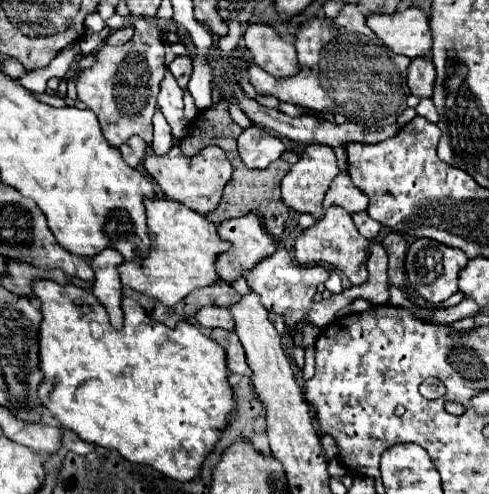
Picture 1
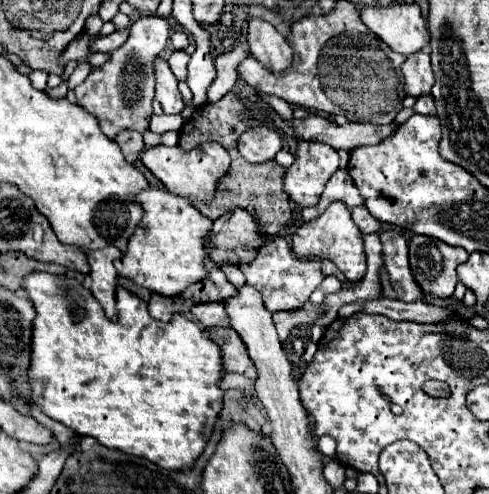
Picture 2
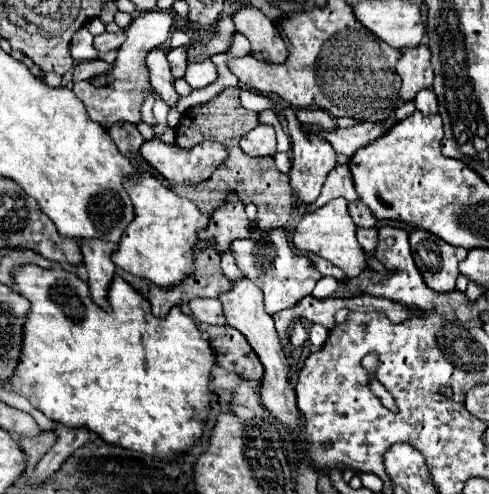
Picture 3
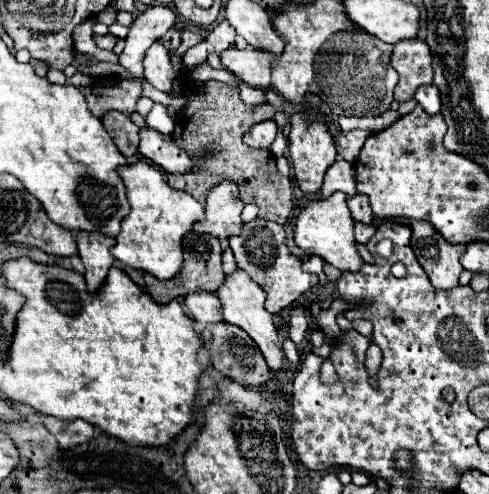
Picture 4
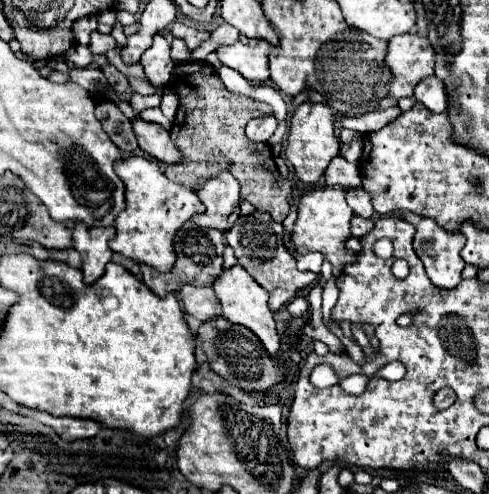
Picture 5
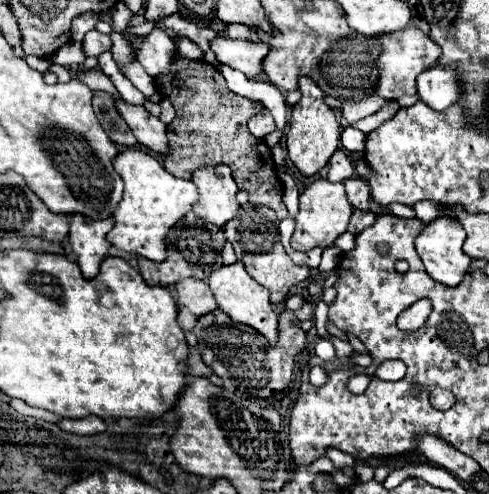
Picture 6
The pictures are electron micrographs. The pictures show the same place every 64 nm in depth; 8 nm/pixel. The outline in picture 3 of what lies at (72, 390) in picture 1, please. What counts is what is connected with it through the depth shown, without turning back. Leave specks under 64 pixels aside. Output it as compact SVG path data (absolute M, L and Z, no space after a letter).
M22 266L16 270L14 274L16 278L16 286L20 292L26 292L26 298L32 304L30 316L24 324L24 346L22 346L22 360L16 368L16 374L10 382L10 390L14 394L24 394L32 406L36 406L42 414L46 414L50 420L56 420L68 428L86 428L94 434L98 434L104 442L108 444L116 444L122 446L126 450L134 450L134 452L144 452L148 456L158 456L162 462L176 462L182 454L186 454L202 436L206 420L208 420L208 412L210 412L210 400L212 400L212 390L208 388L210 384L210 374L212 368L216 364L216 356L212 352L212 346L208 340L202 338L202 332L196 328L196 322L182 314L180 308L172 308L172 312L160 320L156 316L152 316L150 312L150 304L146 298L142 298L130 284L126 284L120 276L114 278L112 286L110 286L110 304L112 304L112 314L104 312L98 304L92 302L90 294L88 294L88 286L84 280L80 280L76 274L64 272L60 268L54 270L44 270L40 266Z

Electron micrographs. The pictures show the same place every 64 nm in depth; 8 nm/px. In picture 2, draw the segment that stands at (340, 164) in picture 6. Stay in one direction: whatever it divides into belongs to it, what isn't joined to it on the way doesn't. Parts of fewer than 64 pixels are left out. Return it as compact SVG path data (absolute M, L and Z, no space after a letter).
M344 168L336 170L332 174L332 178L328 180L326 190L324 190L324 194L320 198L320 204L316 208L304 208L302 210L302 222L314 220L316 216L320 216L320 212L324 212L336 200L344 202L346 208L356 208L356 206L364 204L364 198L360 196L358 188L352 184L352 178L348 176L348 172Z

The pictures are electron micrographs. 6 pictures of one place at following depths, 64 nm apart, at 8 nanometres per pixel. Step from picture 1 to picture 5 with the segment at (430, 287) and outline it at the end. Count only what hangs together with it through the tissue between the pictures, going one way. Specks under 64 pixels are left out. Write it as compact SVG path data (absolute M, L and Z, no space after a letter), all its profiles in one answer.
M402 212L402 218L408 220L416 228L414 250L420 256L432 284L438 286L438 288L456 288L460 284L460 280L462 280L460 274L462 274L464 266L466 266L464 260L460 260L460 250L464 248L464 234L460 234L460 232L458 234L448 234L448 232L444 232L444 228L436 226L434 220L424 220L424 218L412 216L408 212Z

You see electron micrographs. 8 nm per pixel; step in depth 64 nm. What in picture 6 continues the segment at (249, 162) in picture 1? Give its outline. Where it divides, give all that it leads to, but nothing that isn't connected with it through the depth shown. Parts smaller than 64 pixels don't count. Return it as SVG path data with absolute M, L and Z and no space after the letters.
M262 110L260 114L252 116L252 118L248 120L248 130L250 130L252 136L256 136L256 138L260 138L260 140L262 140L264 136L268 136L270 132L276 130L272 114L270 114L268 110Z

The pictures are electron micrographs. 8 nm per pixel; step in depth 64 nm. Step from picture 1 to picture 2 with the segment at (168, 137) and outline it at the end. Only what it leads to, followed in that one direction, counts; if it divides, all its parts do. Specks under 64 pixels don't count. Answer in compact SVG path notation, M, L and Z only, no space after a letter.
M160 114L160 116L152 116L150 128L156 134L164 134L164 132L170 132L174 128L182 128L182 124L184 124L182 116L166 116L166 114Z

